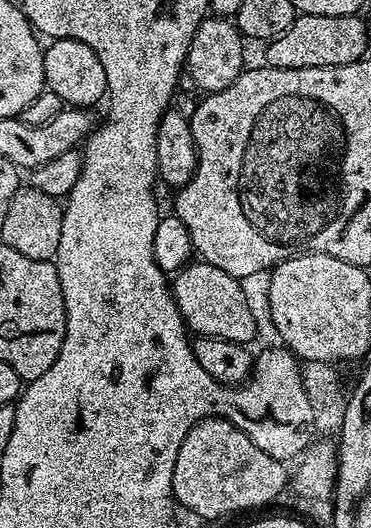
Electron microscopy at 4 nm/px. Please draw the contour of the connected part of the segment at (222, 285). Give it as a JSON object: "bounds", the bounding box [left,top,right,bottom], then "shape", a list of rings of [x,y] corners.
{"bounds":[171,261,257,344],"shape":[[[193,261],[176,272],[171,286],[177,307],[190,332],[198,336],[213,335],[216,339],[252,344],[252,339],[257,335],[257,319],[249,308],[249,299],[245,296],[244,289],[241,288],[244,287],[242,280],[223,273],[223,269],[210,263]]]}

